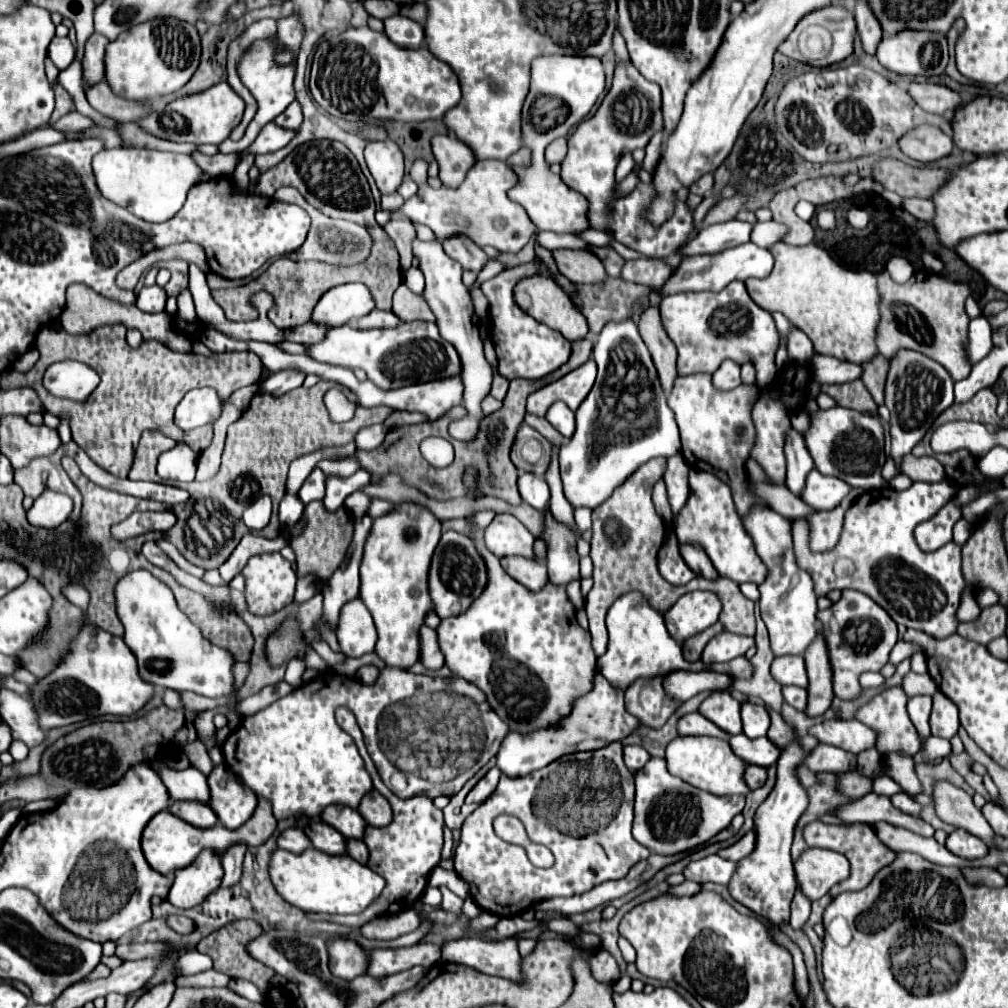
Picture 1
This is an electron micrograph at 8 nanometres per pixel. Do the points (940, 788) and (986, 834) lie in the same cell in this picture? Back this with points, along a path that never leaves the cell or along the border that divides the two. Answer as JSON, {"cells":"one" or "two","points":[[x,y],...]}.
{"cells":"one","points":[[961,819]]}

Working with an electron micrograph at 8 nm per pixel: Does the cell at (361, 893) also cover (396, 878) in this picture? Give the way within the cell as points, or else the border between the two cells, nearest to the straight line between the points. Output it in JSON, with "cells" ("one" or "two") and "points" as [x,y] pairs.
{"cells":"two","points":[[328,914],[332,916],[358,915],[377,901],[385,890],[386,881],[368,865]]}

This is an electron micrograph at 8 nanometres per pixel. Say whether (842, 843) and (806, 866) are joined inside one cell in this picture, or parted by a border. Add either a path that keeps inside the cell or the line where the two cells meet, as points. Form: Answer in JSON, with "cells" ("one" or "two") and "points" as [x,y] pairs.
{"cells":"two","points":[[810,848],[825,848],[830,849],[831,851],[837,851],[837,853],[841,853],[841,855],[844,855],[849,860],[850,871]]}

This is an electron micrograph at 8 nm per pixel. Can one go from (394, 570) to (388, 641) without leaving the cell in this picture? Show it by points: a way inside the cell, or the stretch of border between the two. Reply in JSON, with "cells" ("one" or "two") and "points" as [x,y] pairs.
{"cells":"one","points":[[397,608]]}

